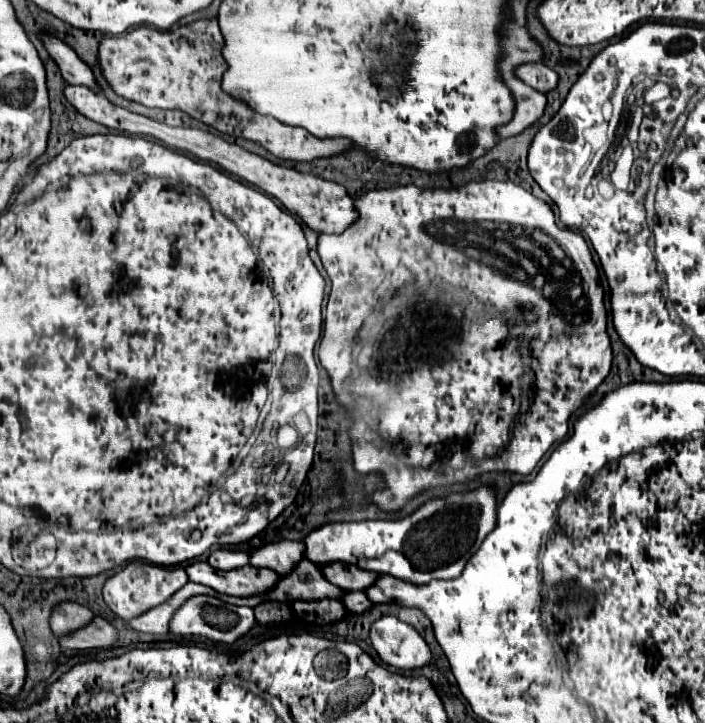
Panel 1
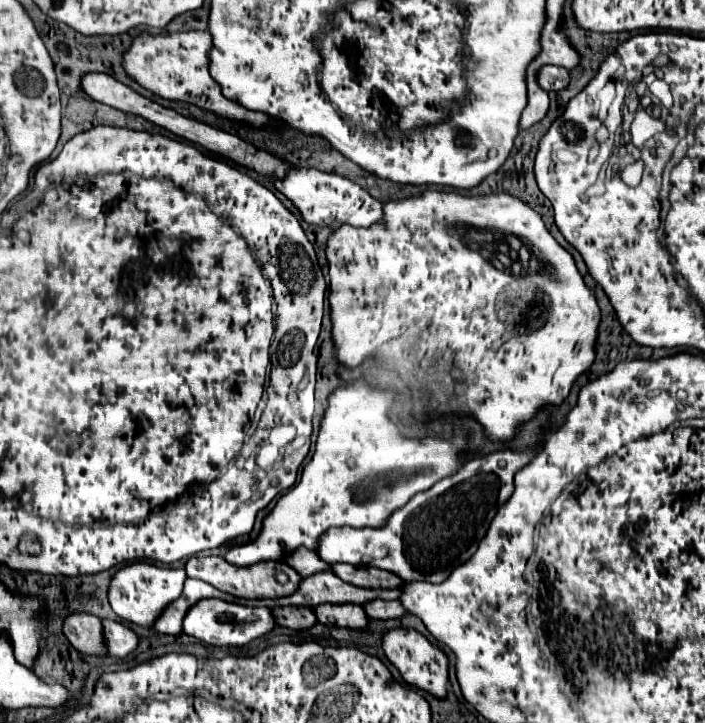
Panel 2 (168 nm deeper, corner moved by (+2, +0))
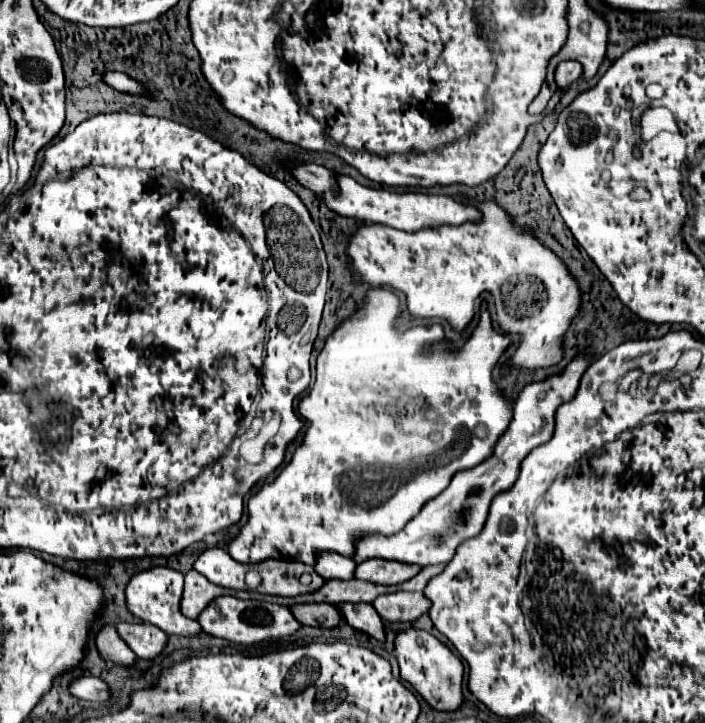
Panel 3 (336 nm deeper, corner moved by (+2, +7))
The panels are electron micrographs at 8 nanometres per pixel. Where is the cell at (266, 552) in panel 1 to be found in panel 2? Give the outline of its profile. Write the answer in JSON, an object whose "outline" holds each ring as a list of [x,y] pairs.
{"outline":[[[299,547],[291,555],[287,555],[285,561],[293,569],[297,569],[301,577],[311,577],[313,573],[321,573],[323,569],[331,569],[331,565],[325,565],[325,561],[321,561],[321,557],[317,557],[315,551],[309,551],[305,547]]]}

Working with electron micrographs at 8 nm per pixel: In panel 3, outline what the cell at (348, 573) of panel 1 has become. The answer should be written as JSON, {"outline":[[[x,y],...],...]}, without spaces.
{"outline":[[[371,558],[355,568],[355,578],[367,580],[367,582],[377,582],[377,584],[401,584],[409,578],[413,578],[421,566],[409,566],[403,562],[393,562],[393,560],[381,560],[381,558]]]}

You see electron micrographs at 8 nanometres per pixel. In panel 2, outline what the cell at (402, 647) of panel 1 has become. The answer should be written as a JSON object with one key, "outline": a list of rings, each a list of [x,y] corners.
{"outline":[[[391,629],[383,635],[383,651],[387,655],[387,659],[399,669],[401,677],[421,689],[431,693],[437,699],[445,699],[447,697],[447,687],[449,687],[449,657],[447,653],[443,653],[437,645],[433,645],[425,635],[413,631],[413,629]]]}

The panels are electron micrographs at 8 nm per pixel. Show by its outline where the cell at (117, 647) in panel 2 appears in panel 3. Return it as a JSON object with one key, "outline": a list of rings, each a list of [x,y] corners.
{"outline":[[[117,624],[119,636],[139,658],[155,658],[165,642],[167,634],[153,624]]]}

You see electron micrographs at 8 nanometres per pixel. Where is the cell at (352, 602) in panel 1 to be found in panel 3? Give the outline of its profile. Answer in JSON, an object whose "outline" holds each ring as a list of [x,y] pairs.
{"outline":[[[421,592],[383,594],[373,602],[377,614],[389,622],[413,622],[429,610],[429,602]]]}

